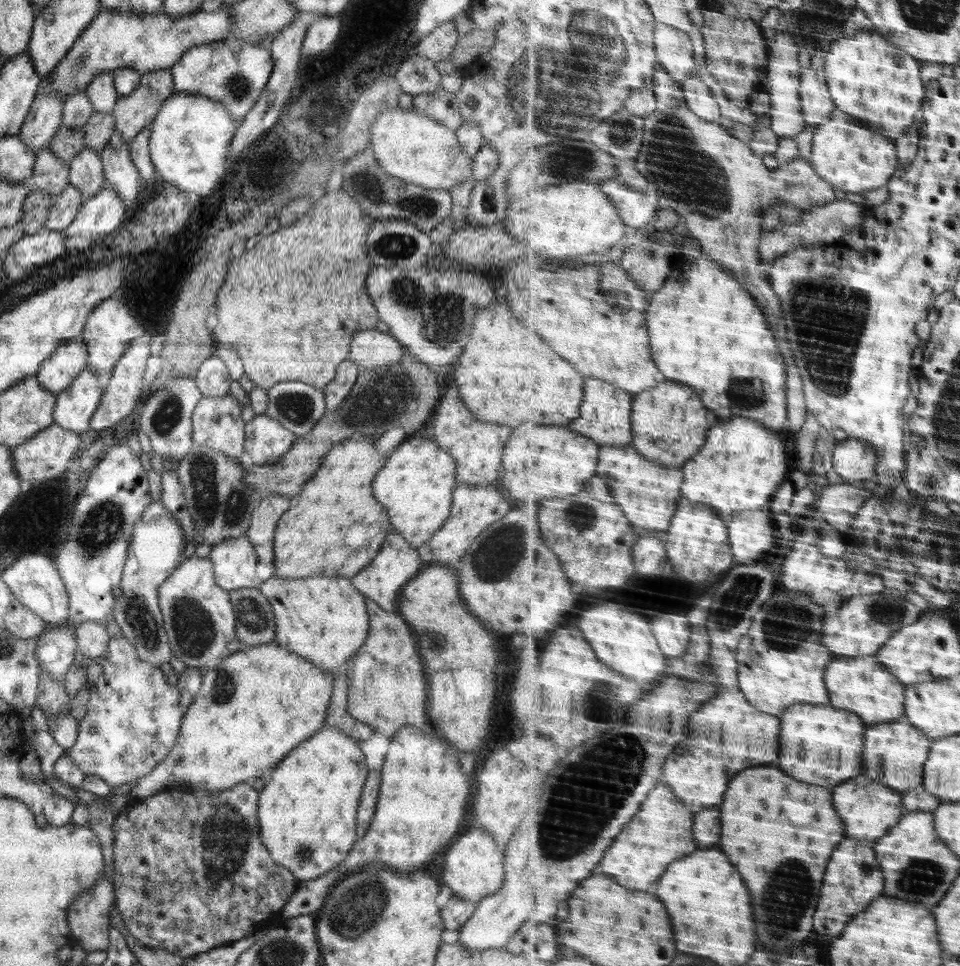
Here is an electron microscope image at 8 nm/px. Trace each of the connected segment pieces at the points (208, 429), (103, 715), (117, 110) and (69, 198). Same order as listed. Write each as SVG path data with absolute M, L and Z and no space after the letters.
M230 393L216 396L216 398L200 398L191 416L193 444L212 448L216 452L222 452L230 460L241 463L245 442L245 422L241 418L242 409L243 406Z
M122 633L110 638L107 654L99 662L98 668L100 671L90 686L88 712L78 726L76 743L64 753L74 760L85 775L100 776L111 788L118 788L148 775L177 744L184 717L179 704L181 692L176 685L170 685L160 666L144 662Z
M158 69L141 75L140 84L126 96L120 96L113 108L116 131L124 143L151 124L156 112L174 92L171 69Z
M69 183L64 192L56 197L53 208L48 212L46 229L68 229L68 225L76 219L76 214L85 200L84 193L76 185Z

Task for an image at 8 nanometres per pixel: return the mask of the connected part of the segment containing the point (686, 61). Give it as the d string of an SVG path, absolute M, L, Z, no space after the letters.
M659 24L656 31L658 60L670 75L680 82L688 79L688 74L696 73L697 64L694 56L694 40L688 32L674 25Z

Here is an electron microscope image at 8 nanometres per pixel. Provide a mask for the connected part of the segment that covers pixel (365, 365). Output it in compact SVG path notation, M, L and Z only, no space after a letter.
M374 328L354 334L348 356L358 368L372 371L376 368L400 364L405 354L405 347L398 340L388 332Z

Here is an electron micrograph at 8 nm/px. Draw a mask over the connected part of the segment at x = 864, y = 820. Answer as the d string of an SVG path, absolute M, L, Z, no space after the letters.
M868 775L847 780L846 783L834 787L834 792L836 808L839 809L848 827L847 839L866 845L876 846L908 813L902 791Z

